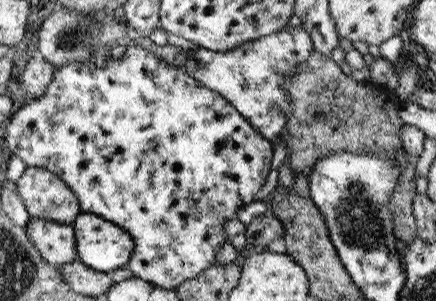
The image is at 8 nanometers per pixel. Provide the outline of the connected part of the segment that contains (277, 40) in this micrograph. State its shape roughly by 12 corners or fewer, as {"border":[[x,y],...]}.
{"border":[[302,26],[231,51],[185,50],[177,68],[273,141],[286,80],[313,54]]}

